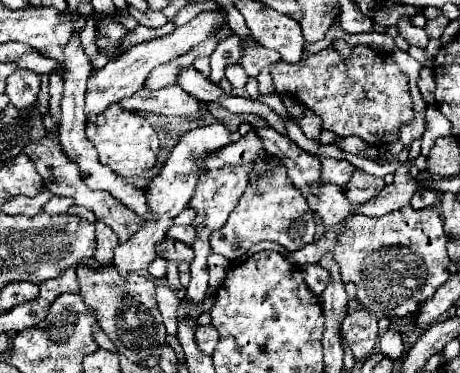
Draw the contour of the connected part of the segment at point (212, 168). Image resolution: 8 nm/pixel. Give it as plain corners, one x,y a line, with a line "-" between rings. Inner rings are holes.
253,130
249,134
245,134
239,142
227,144
225,148
213,152
207,156
205,166
203,166
203,174
199,174
197,180
197,188
189,200
189,208
193,208
197,212
195,220
191,222
191,226
197,232
195,242
191,244
193,252
195,252
195,260
191,262
191,282
187,286
187,300
193,302
203,302
205,298
205,290
207,290
207,280
209,280
209,266
207,266
207,258
211,254
211,232
219,230
229,214
233,212
233,208
237,206
241,194
245,192
247,184
249,184
249,172
253,170
253,156
259,154
263,150
261,146
261,138
257,138
257,134
253,134

